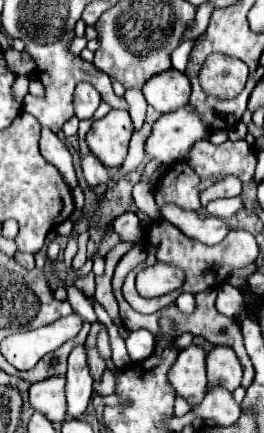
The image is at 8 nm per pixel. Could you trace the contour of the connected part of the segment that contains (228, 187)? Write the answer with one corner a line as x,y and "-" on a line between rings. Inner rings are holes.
228,176
201,192
201,205
206,206
210,200
216,200
216,198
232,198
232,196
238,196
240,190
242,190
240,179
235,176

